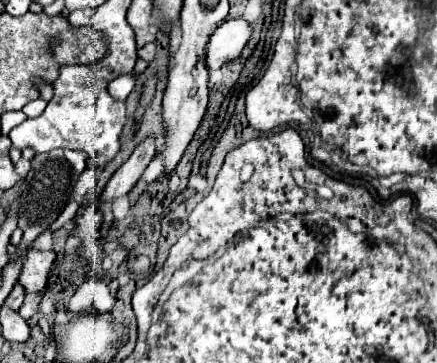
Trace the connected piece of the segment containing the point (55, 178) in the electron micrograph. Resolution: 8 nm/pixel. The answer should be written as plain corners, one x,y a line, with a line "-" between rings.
54,149
48,153
34,155
32,169
22,181
22,193
20,193
20,211
18,211
18,227
24,231
22,243
18,249
26,253
30,243
50,227
50,223
60,215
60,211
66,207
68,193
72,193
76,177
86,169
88,157
82,151
70,151
70,149

